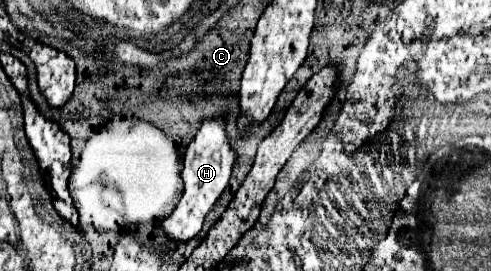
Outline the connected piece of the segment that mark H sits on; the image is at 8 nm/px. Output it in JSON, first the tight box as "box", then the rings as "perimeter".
{"box":[160,113,234,243],"perimeter":[[[222,113],[222,119],[212,119],[212,117],[204,119],[200,131],[196,133],[196,137],[190,141],[190,145],[186,149],[184,169],[182,169],[184,193],[182,193],[176,209],[172,211],[172,215],[160,223],[160,229],[164,231],[164,235],[172,241],[186,243],[186,241],[194,239],[200,233],[208,211],[214,207],[214,203],[218,201],[218,197],[222,195],[222,191],[228,185],[232,165],[234,165],[234,153],[228,147],[224,117],[226,115]]]}

